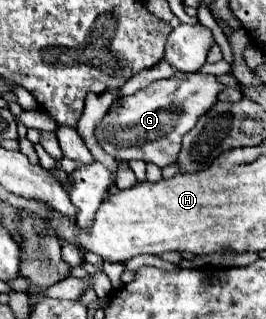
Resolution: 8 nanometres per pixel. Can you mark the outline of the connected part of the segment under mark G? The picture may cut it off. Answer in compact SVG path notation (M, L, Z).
M186 73L154 81L150 87L112 103L104 117L104 127L102 121L96 127L96 139L114 159L142 159L146 163L166 167L176 161L182 137L196 125L196 119L216 103L222 89L224 85L218 83L214 75L202 73Z

